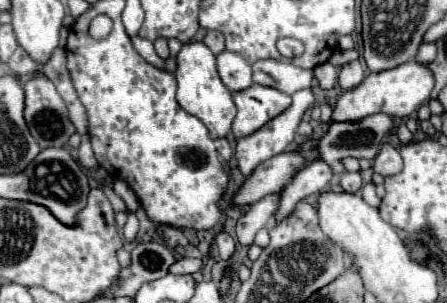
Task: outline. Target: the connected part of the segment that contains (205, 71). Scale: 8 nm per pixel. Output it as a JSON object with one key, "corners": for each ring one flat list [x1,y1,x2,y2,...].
{"corners":[[191,41,181,47,175,57,177,69,177,103,197,119,205,123,211,137,225,137,231,131,231,119,235,119,235,103,231,103,231,91,221,83,215,67,215,55,203,41]]}

